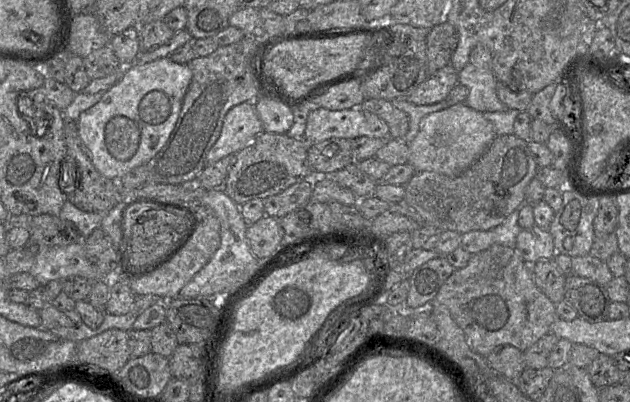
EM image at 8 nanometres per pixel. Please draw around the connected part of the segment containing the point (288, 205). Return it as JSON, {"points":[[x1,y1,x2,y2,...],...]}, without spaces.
{"points":[[304,179,284,191,263,200,264,213,277,219,298,209,303,209,310,201,313,179]]}

